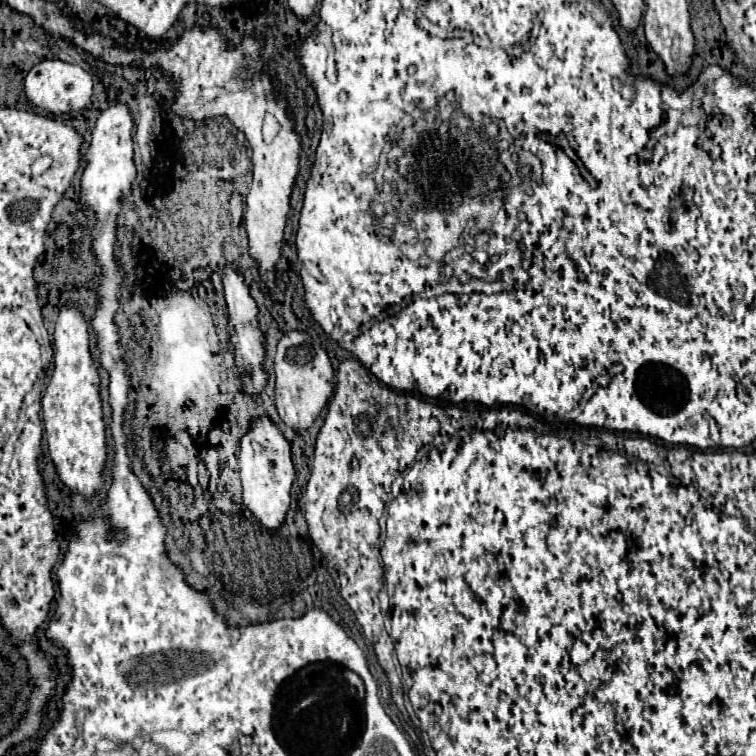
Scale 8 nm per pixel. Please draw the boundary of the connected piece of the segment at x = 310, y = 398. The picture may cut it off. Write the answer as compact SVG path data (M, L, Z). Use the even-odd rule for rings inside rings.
M290 330L278 342L274 370L276 370L274 396L280 420L294 430L310 428L334 392L334 368L328 360L328 354L324 352L324 348L314 348L312 338L306 332Z

